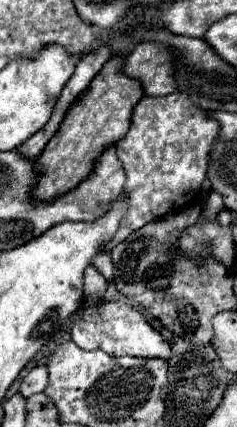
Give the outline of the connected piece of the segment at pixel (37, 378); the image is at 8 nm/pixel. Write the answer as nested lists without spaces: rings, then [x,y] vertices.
[[[35,366],[27,372],[27,376],[21,380],[21,386],[19,386],[19,394],[29,398],[31,394],[37,394],[37,392],[43,392],[45,390],[45,384],[47,384],[47,368],[45,366]]]

